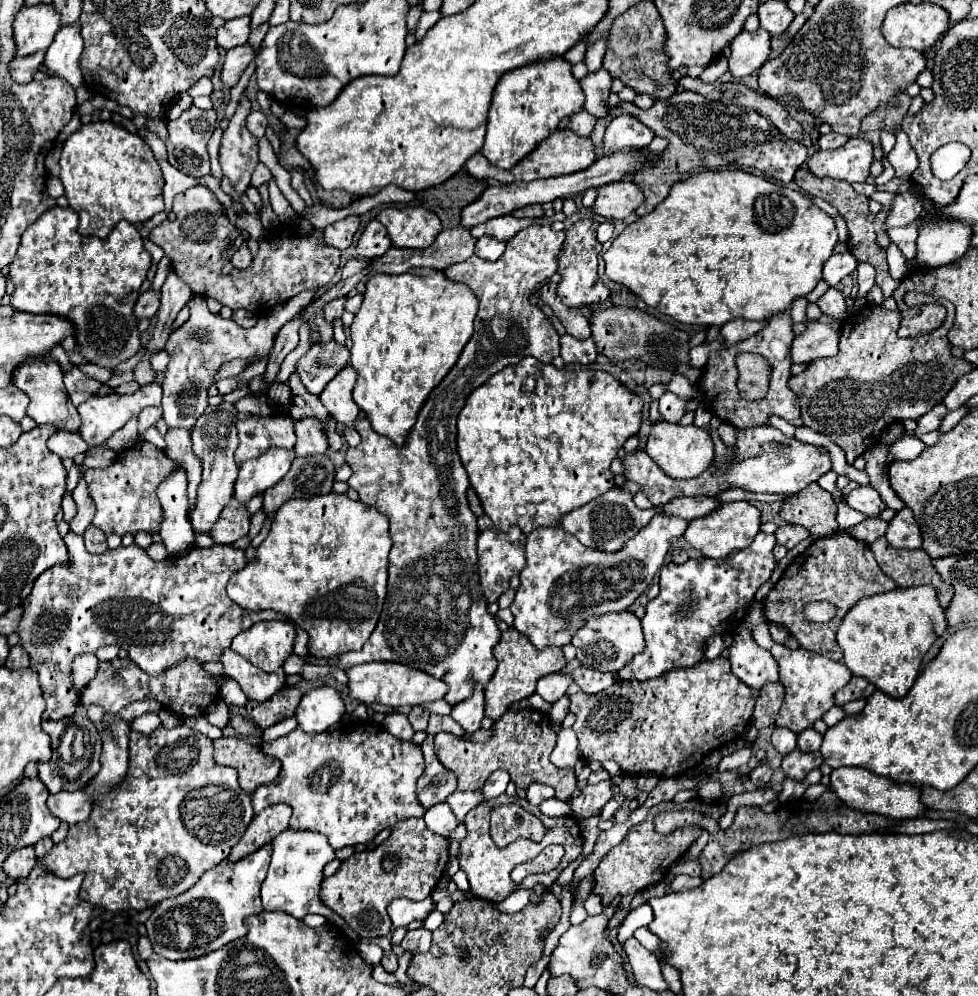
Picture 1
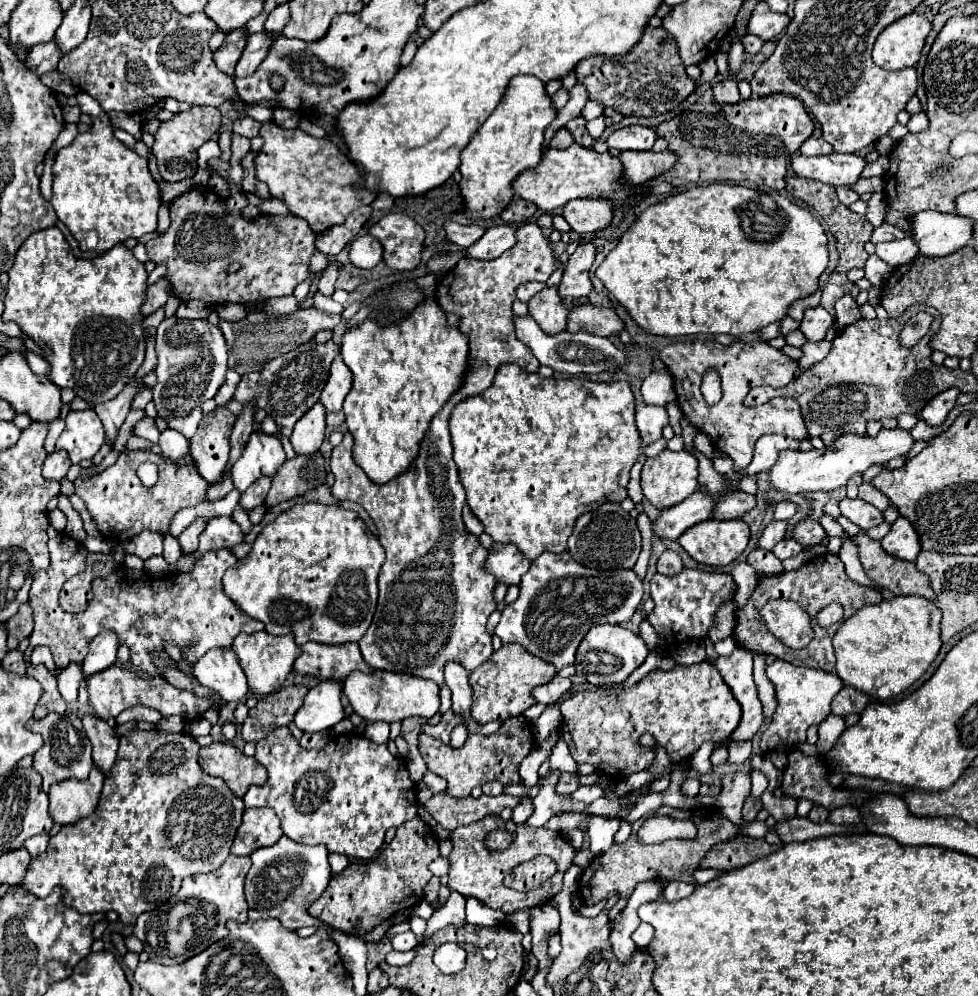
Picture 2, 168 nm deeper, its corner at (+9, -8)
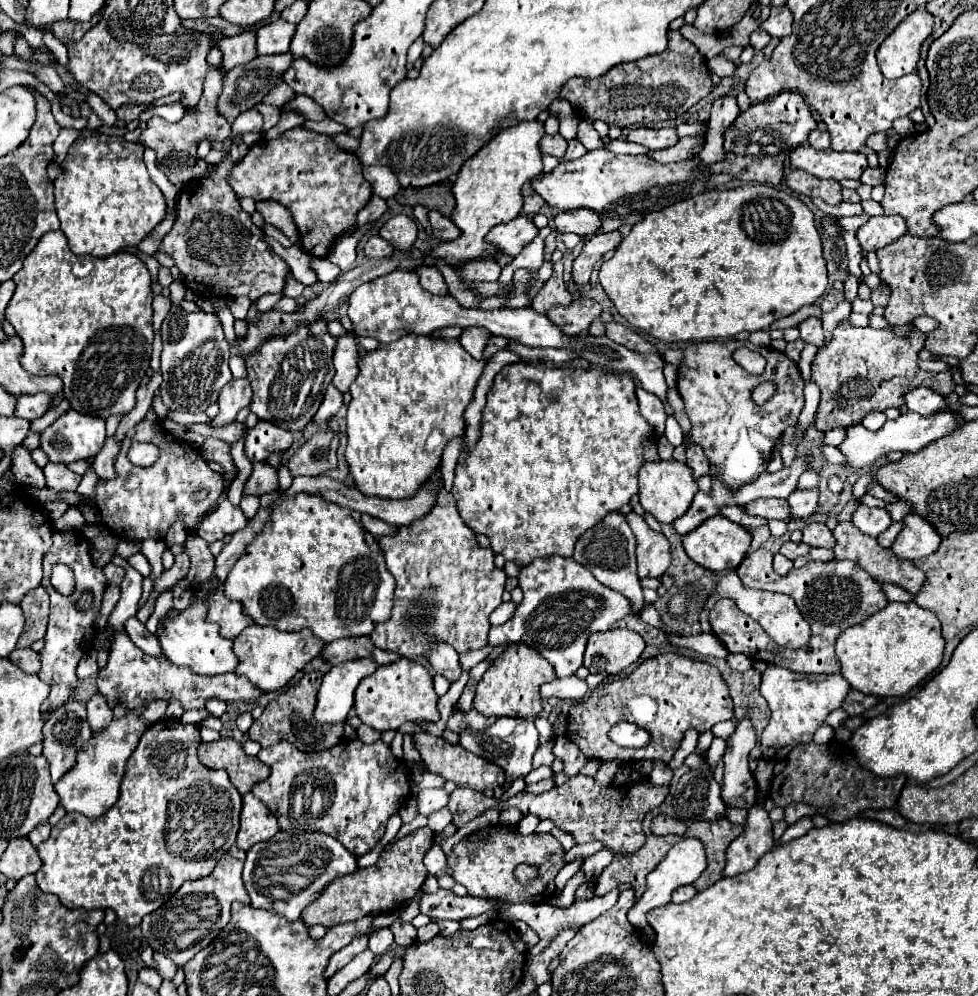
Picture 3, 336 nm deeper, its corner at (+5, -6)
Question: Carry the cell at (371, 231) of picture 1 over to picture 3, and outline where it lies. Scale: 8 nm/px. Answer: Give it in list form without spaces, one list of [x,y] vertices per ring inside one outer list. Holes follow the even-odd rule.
[[[370,236],[368,242],[366,242],[366,246],[364,246],[366,258],[372,258],[372,260],[386,258],[386,256],[390,256],[392,252],[394,252],[394,248],[392,248],[386,240],[382,240],[380,236]]]

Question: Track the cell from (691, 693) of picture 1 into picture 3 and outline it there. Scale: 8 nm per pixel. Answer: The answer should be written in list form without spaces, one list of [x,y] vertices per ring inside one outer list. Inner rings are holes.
[[[674,652],[660,654],[644,660],[628,676],[612,678],[596,686],[596,690],[570,706],[566,736],[588,756],[600,762],[614,760],[618,764],[634,764],[640,760],[670,762],[680,748],[684,734],[694,728],[700,734],[708,732],[716,722],[732,720],[734,706],[728,694],[728,686],[720,672],[700,660],[680,656]],[[618,722],[632,722],[652,734],[652,742],[646,748],[632,750],[614,744],[608,736],[610,728]]]

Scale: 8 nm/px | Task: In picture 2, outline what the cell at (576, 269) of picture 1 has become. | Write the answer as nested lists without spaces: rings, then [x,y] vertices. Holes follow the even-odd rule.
[[[592,242],[580,244],[576,252],[570,256],[568,266],[564,270],[562,282],[558,286],[560,298],[584,298],[592,290],[592,282],[588,278],[590,266],[594,264],[596,246]]]

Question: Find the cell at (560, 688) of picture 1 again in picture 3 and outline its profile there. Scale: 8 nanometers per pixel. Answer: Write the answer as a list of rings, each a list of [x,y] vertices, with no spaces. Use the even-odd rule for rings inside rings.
[[[576,676],[556,678],[556,680],[540,686],[540,694],[542,694],[544,700],[548,700],[550,696],[560,698],[560,700],[582,700],[586,690],[588,690],[586,682],[578,680]]]

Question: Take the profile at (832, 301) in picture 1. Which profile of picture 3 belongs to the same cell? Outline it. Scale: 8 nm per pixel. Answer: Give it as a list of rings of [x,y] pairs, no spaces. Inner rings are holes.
[[[812,316],[812,318],[806,318],[800,326],[800,338],[808,344],[814,344],[814,346],[822,346],[824,344],[824,334],[822,334],[822,320],[818,316]]]

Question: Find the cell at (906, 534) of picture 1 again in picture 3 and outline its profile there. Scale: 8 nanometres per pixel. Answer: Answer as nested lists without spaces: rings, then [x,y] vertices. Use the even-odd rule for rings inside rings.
[[[906,514],[902,522],[904,522],[904,528],[892,544],[892,552],[898,558],[918,560],[922,556],[930,556],[938,548],[942,538],[920,516]]]

